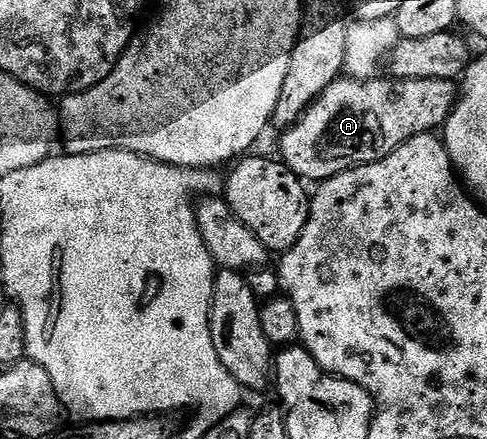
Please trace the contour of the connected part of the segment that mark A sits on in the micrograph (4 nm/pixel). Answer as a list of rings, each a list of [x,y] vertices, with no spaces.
[[[340,76],[296,122],[282,131],[278,157],[299,178],[318,184],[355,166],[389,156],[389,152],[401,148],[413,136],[438,131],[456,101],[457,86],[452,80]]]

